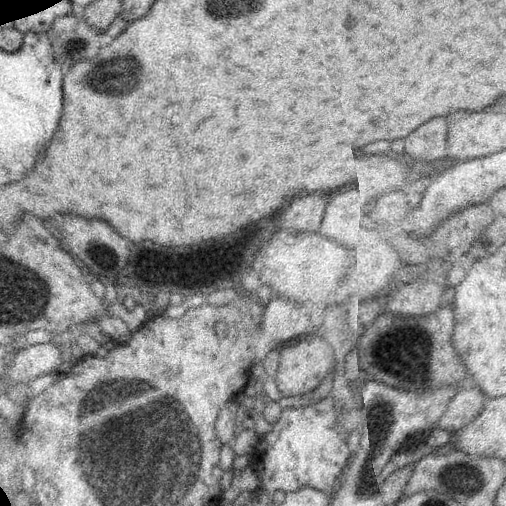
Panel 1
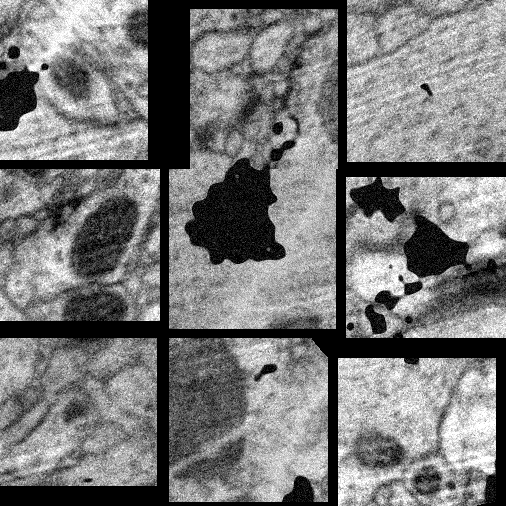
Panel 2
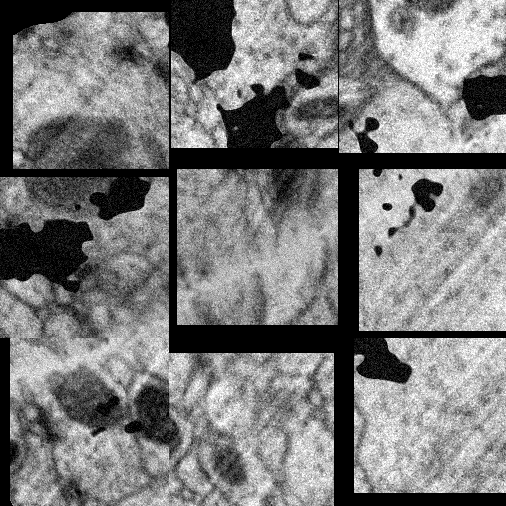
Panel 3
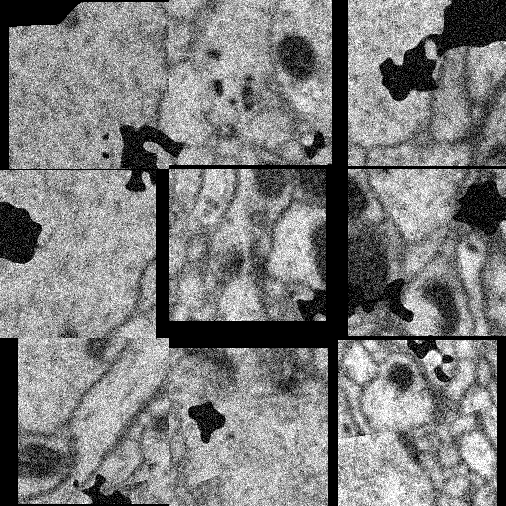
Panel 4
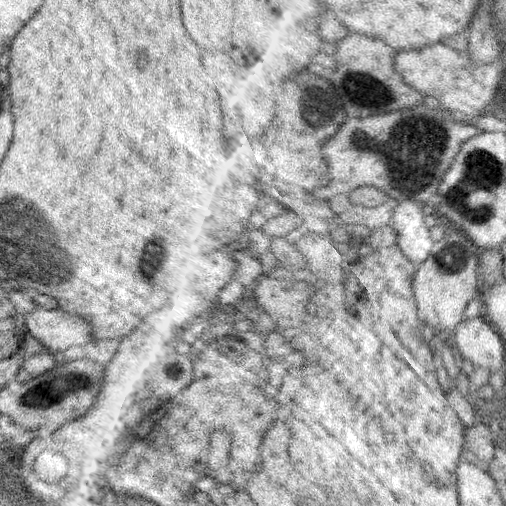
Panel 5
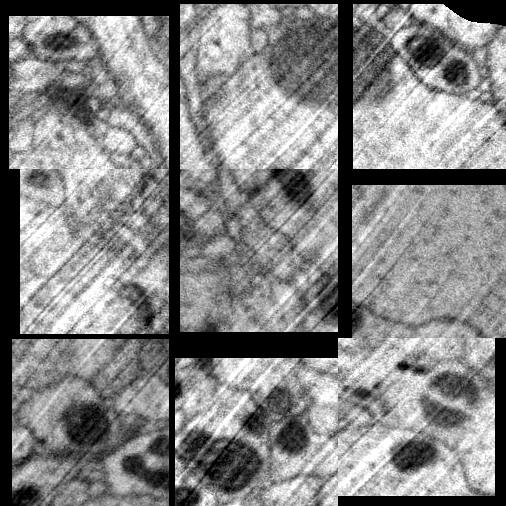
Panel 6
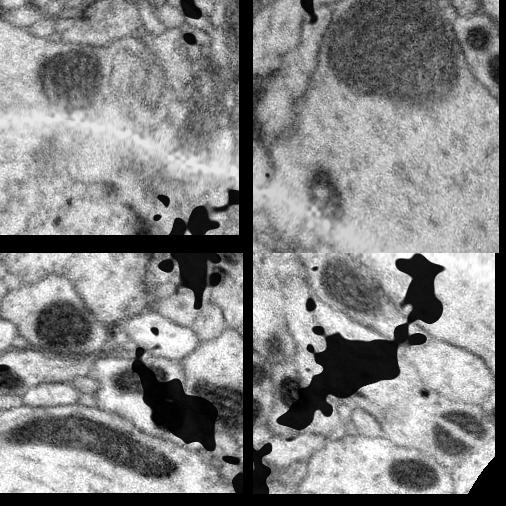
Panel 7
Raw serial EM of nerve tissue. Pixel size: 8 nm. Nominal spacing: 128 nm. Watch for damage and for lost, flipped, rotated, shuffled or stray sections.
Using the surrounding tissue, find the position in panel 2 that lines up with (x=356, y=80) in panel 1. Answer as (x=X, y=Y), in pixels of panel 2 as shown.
(x=495, y=75)

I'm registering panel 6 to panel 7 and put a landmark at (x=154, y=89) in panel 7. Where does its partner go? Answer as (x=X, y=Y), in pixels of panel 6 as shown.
(x=125, y=185)

